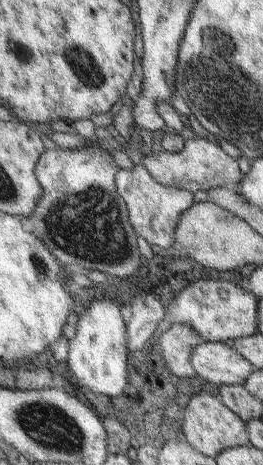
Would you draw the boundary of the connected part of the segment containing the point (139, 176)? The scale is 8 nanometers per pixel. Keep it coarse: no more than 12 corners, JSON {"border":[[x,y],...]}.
{"border":[[142,163],[115,174],[146,251],[168,248],[192,193],[160,186]]}

